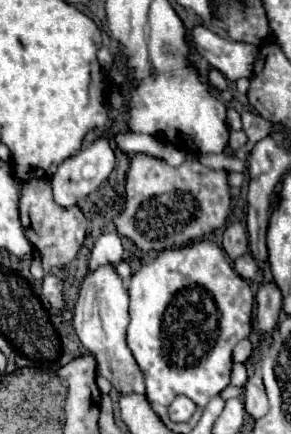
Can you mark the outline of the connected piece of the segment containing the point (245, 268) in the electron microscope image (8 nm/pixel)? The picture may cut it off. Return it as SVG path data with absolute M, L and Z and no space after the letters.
M244 254L234 262L234 270L244 278L244 280L254 280L258 276L258 262L254 260L252 254Z

